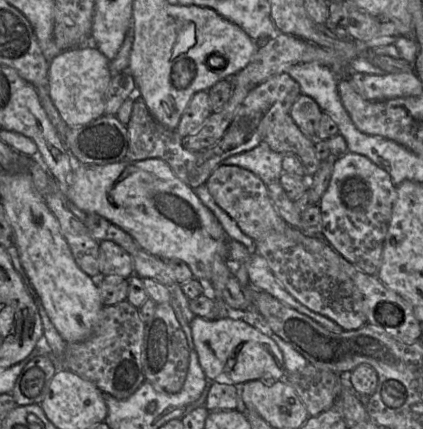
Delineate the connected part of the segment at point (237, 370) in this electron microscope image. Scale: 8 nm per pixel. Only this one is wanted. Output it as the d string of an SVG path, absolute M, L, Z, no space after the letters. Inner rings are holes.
M195 316L187 321L191 328L194 350L209 381L240 387L247 381L283 380L287 375L284 358L275 341L246 322L231 317L207 320Z

